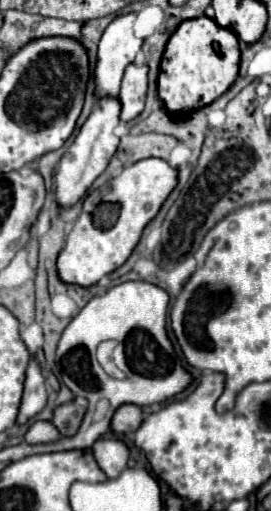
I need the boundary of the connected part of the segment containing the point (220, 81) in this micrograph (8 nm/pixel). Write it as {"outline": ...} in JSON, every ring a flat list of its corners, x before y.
{"outline":[[201,16,179,24,161,58,157,94,171,118,183,118,225,94,239,76,239,40,231,30]]}

